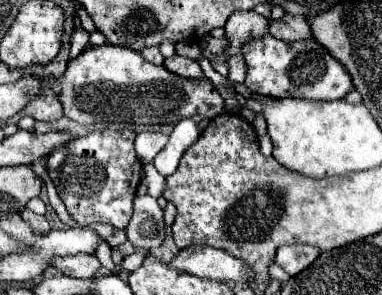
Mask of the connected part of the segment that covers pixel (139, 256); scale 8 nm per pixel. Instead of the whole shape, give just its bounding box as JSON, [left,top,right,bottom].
[120,251,144,273]

